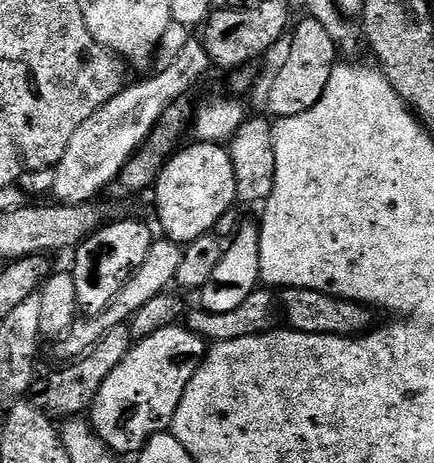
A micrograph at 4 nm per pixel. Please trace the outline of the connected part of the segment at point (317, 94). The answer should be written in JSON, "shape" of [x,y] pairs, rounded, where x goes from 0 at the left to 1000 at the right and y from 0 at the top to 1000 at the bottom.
{"shape":[[[700,35],[696,43],[675,63],[677,84],[668,127],[659,134],[659,143],[650,147],[650,156],[641,160],[641,168],[636,168],[631,186],[622,194],[615,240],[620,248],[629,246],[629,253],[638,257],[700,246],[703,240],[712,240],[717,231],[726,229],[730,216],[740,214],[740,205],[749,201],[749,186],[758,179],[758,168],[772,151],[772,143],[781,136],[781,112],[774,95],[767,93],[758,67],[744,52],[710,35]]]}

